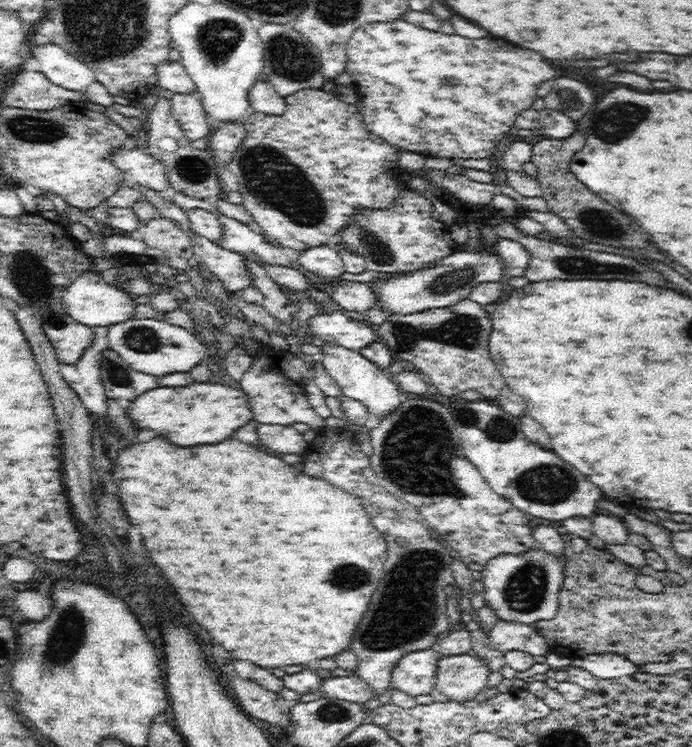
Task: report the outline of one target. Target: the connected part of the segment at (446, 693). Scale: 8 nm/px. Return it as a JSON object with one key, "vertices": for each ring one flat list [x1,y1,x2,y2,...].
{"vertices":[[473,653,443,656,436,668,433,695,436,699,470,701,487,688,490,673,486,661]]}

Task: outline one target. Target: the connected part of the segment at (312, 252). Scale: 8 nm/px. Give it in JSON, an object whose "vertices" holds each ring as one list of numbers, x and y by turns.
{"vertices":[[313,246,300,251,297,261,306,270,322,278,340,277,345,272,344,261,339,257,336,247]]}

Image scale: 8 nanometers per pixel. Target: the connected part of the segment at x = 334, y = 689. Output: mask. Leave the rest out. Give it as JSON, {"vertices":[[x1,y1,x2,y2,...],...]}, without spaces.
{"vertices":[[356,672,349,676,324,679,319,690,322,693,322,697,338,698,340,700,362,703,363,705,368,700,374,699,372,687]]}

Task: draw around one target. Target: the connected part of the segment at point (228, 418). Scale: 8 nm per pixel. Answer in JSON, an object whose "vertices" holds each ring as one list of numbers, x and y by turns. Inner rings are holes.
{"vertices":[[214,381,190,386,159,386,127,403,130,419,140,428,156,430,178,446,216,444,230,438,238,428,252,420,252,405,243,389]]}

